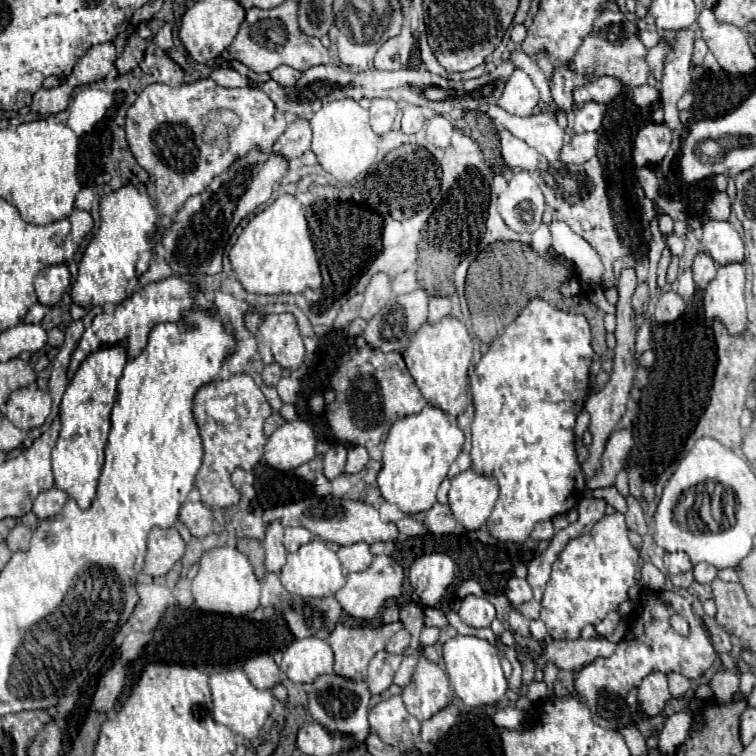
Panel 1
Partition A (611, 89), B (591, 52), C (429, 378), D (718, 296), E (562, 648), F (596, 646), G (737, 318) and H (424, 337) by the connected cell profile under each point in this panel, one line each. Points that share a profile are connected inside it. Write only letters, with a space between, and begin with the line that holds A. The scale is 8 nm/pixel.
A
B
C H
D G
E F

